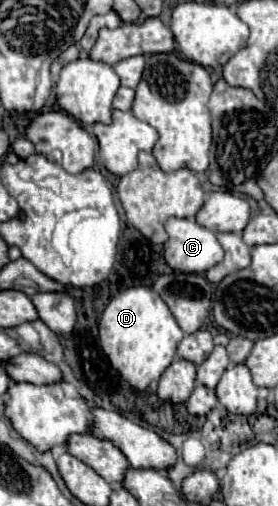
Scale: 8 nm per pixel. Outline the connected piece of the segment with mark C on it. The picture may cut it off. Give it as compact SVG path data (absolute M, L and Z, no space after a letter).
M169 217L165 221L169 241L165 243L165 261L171 269L185 273L205 273L223 259L223 247L213 231L201 227L195 219Z

